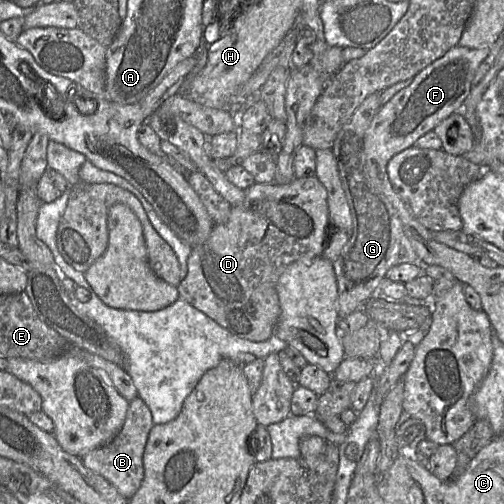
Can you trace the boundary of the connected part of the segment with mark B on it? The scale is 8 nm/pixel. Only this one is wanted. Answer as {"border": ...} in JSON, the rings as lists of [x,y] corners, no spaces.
{"border":[[[137,396],[129,403],[125,421],[118,434],[106,445],[82,456],[82,463],[88,469],[108,480],[122,496],[130,500],[140,488],[144,478],[143,454],[153,426],[149,407]]]}

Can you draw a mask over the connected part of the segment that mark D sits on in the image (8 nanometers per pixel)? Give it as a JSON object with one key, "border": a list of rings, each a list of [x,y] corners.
{"border":[[[314,175],[307,178],[294,179],[288,184],[254,183],[244,190],[245,197],[239,205],[231,207],[229,218],[226,222],[215,224],[208,239],[199,245],[193,246],[187,260],[187,274],[177,286],[179,298],[185,300],[194,308],[203,312],[209,318],[218,323],[231,334],[254,342],[269,339],[275,333],[275,329],[281,314],[281,307],[277,294],[277,282],[287,266],[298,260],[310,260],[321,256],[323,253],[326,231],[329,223],[329,211],[327,204],[327,191],[319,179]]]}

